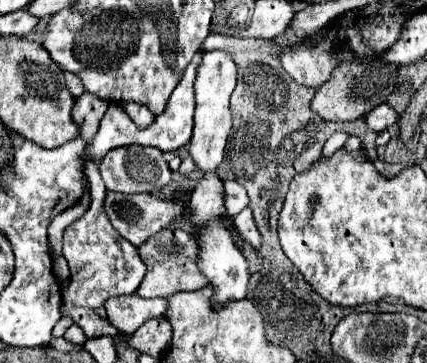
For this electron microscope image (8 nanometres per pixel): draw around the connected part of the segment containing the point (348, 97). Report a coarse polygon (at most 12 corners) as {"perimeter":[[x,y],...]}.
{"perimeter":[[339,64],[311,110],[349,122],[383,104],[397,66]]}

